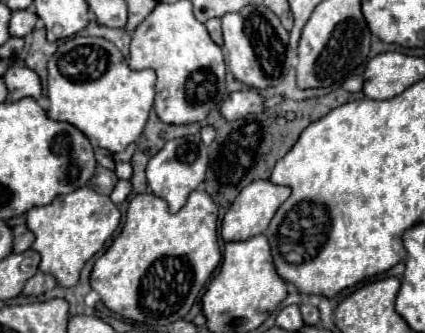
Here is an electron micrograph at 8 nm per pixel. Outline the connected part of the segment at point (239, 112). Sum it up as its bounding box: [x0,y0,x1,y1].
[222,90,264,120]

